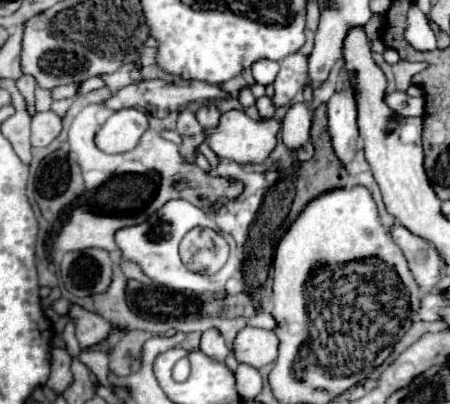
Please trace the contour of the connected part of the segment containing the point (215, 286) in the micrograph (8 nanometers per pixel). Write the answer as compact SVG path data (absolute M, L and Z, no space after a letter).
M173 199L169 203L165 203L157 213L153 213L147 223L141 223L141 225L133 225L133 227L123 227L115 233L115 241L117 241L117 247L123 251L123 255L129 259L129 261L135 261L139 263L145 273L169 287L169 289L175 289L178 293L205 293L208 291L219 291L223 289L225 284L231 277L241 277L241 269L243 269L243 257L233 241L231 235L225 233L225 239L229 241L231 245L231 257L227 261L227 265L217 273L217 275L197 275L197 273L191 273L185 269L185 265L181 263L181 257L179 257L179 241L185 237L187 231L191 231L193 227L199 227L199 225L207 225L207 221L213 219L209 217L207 213L203 213L199 207L191 205L189 201L183 201L183 199Z

